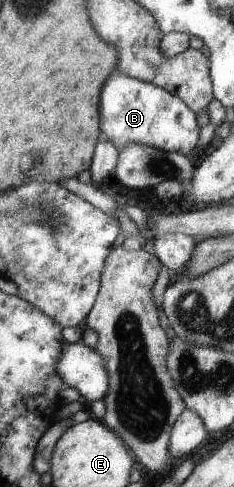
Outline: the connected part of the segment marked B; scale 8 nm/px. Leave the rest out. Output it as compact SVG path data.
M117 71L112 72L104 81L102 90L104 94L100 94L100 130L119 152L125 146L141 144L186 155L197 147L201 129L198 115L175 94L170 94L151 82L132 78L131 75L123 75Z

